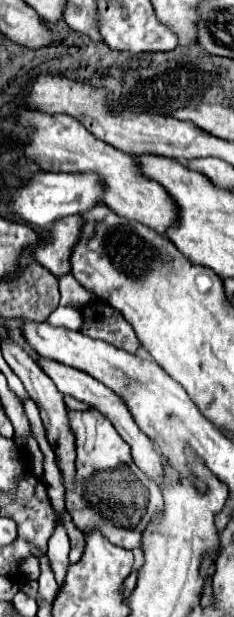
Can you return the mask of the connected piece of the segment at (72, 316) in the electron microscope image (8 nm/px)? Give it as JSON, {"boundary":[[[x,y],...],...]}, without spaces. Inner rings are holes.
{"boundary":[[[58,307],[50,317],[48,323],[52,325],[60,325],[60,327],[68,327],[74,331],[82,329],[82,313],[72,309],[72,307]]]}

